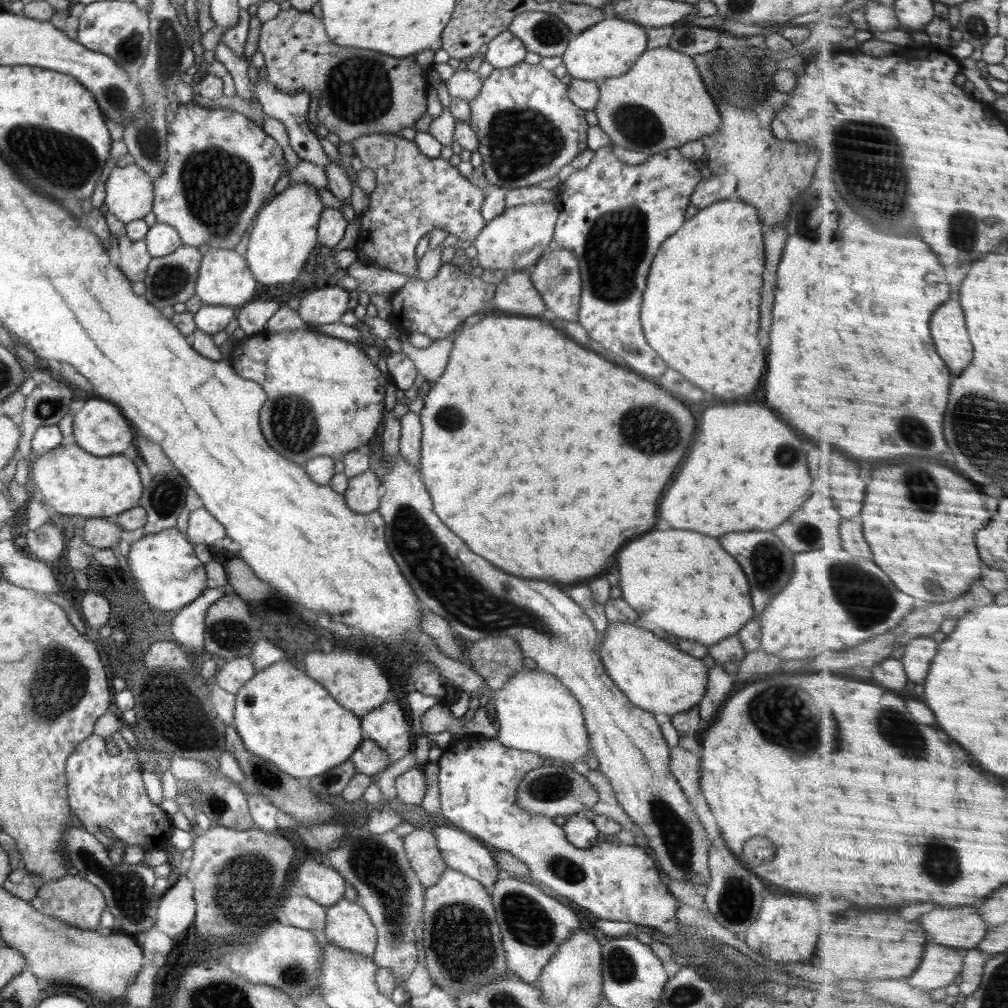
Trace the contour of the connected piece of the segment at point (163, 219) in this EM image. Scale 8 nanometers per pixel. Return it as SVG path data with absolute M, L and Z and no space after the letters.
M193 101L188 103L182 103L176 115L174 115L174 121L167 127L167 159L164 167L164 172L156 178L153 182L154 187L154 200L153 209L156 216L156 223L168 224L178 231L180 240L183 245L192 246L197 248L202 244L208 244L210 248L226 248L234 249L234 247L240 242L243 234L248 226L252 225L254 216L257 216L258 211L263 207L268 197L272 194L273 188L282 176L282 165L285 162L283 148L272 138L268 136L262 127L257 126L256 122L246 118L244 113L239 114L232 110L222 108L220 110L208 110L199 106Z

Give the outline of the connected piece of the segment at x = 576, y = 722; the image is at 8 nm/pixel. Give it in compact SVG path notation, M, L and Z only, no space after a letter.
M523 668L493 694L500 724L495 739L502 746L539 754L546 759L556 758L562 762L589 760L592 750L582 707L558 678L538 668Z

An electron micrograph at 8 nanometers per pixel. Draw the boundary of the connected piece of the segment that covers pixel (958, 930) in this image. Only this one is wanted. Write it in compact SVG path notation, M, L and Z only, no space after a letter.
M936 905L933 911L922 918L921 925L929 932L930 942L939 942L954 948L976 948L989 935L990 931L989 922L987 918L984 918L977 905L960 908L946 908Z

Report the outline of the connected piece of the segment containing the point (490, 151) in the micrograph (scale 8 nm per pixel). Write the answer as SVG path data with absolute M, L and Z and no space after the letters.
M523 61L510 68L495 69L469 104L472 110L469 125L477 134L478 152L483 158L480 169L484 178L497 187L518 188L553 179L563 166L572 164L572 160L587 148L589 125L584 118L585 113L569 100L567 84L540 64L530 65Z

